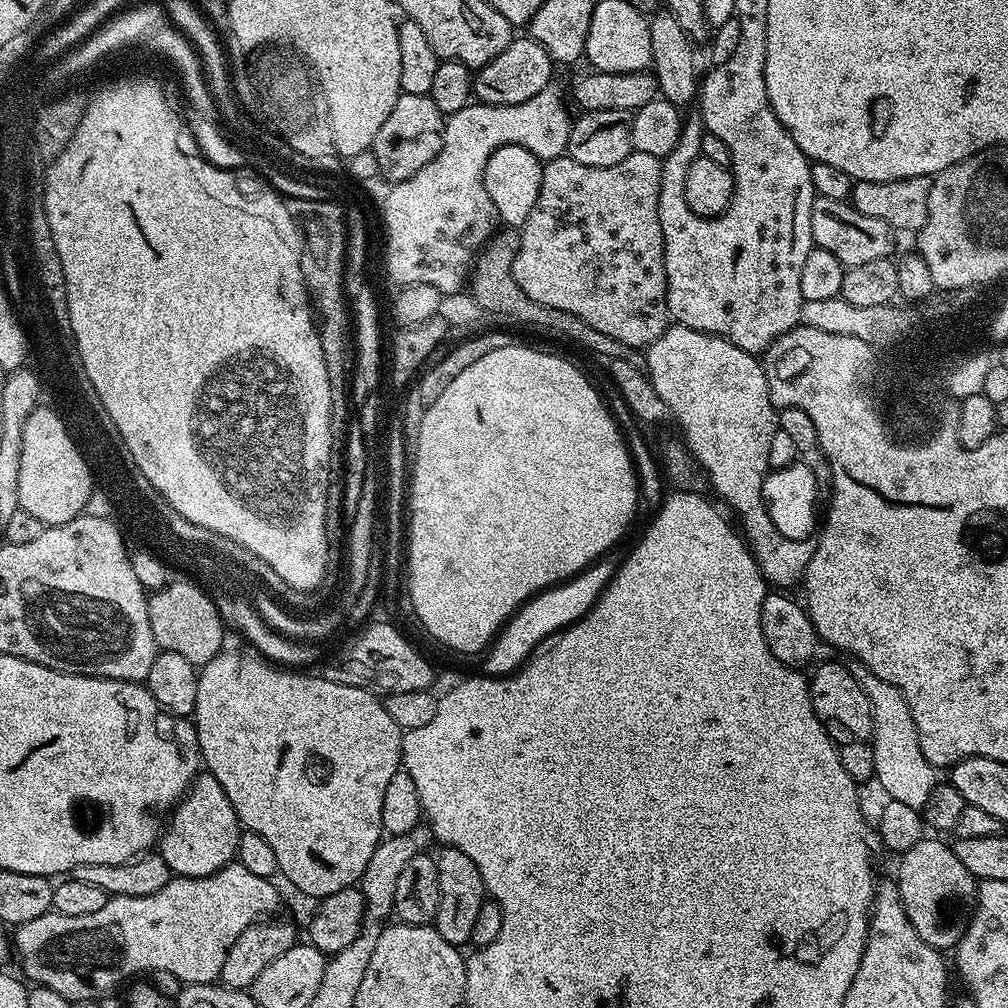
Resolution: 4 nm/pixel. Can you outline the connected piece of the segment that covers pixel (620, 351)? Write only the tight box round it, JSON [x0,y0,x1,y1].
[470,226,646,367]

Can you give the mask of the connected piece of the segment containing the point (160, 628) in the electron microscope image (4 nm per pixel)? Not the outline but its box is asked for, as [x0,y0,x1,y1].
[148,579,226,666]

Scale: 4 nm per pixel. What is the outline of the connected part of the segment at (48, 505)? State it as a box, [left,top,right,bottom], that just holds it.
[18,406,94,526]

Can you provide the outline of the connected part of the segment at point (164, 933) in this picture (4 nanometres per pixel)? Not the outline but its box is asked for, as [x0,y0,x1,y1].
[14,862,280,1002]

